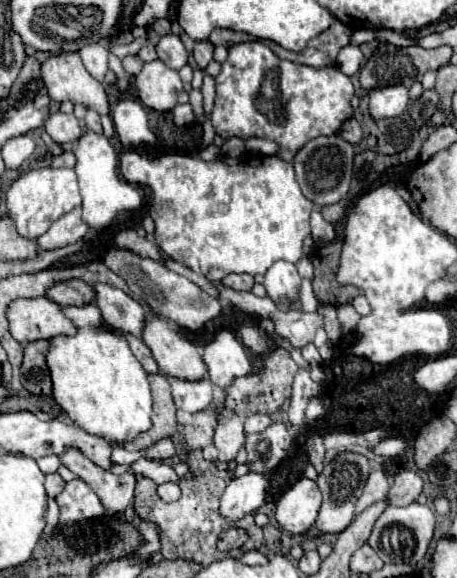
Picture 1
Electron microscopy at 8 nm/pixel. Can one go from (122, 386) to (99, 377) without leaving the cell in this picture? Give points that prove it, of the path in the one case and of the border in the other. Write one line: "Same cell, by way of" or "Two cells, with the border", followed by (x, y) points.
Same cell, by way of (110, 387)

